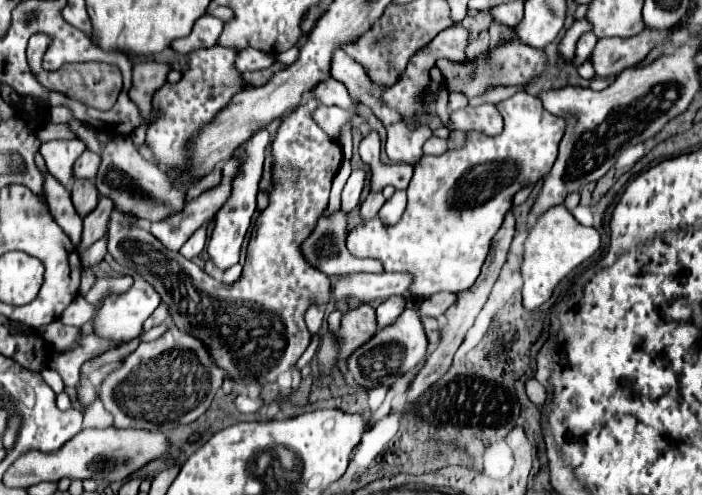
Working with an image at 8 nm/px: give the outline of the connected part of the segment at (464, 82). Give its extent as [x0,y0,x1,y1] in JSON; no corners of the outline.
[439,39,545,99]

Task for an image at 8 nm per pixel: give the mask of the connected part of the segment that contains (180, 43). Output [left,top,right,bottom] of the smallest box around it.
[169,15,223,55]

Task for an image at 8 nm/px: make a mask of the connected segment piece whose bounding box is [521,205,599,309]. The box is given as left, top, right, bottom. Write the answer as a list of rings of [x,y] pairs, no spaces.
[[[555,205],[545,215],[539,215],[537,223],[529,229],[525,239],[525,253],[521,263],[523,277],[523,307],[537,309],[549,297],[555,285],[571,273],[577,265],[589,259],[599,249],[599,233],[593,227],[581,225],[565,205]]]

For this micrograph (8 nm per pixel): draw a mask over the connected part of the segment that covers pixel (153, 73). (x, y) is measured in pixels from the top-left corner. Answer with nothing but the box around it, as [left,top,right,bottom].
[129,61,171,115]

